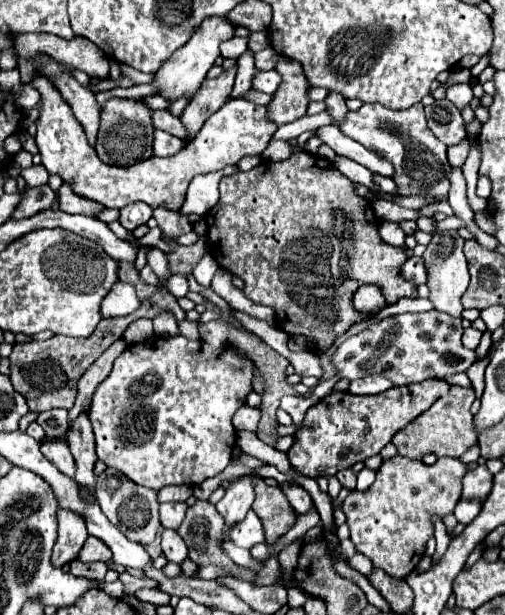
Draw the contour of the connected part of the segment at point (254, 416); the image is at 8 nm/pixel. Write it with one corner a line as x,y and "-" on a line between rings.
244,405
240,407
236,413
234,413
234,427
238,431
246,429
246,431
256,431
258,429
258,423
260,423
260,417
262,417
262,409
260,407
250,407
250,405

